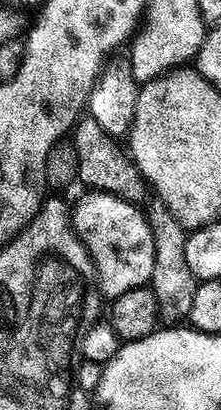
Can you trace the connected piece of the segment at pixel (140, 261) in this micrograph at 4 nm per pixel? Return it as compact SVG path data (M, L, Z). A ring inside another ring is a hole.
M87 189L86 194L72 202L72 225L78 233L78 241L86 248L91 261L94 262L94 273L98 286L113 300L120 292L128 292L132 288L140 288L149 283L152 276L152 260L154 259L154 229L145 213L135 203L126 202L116 194L104 190Z

